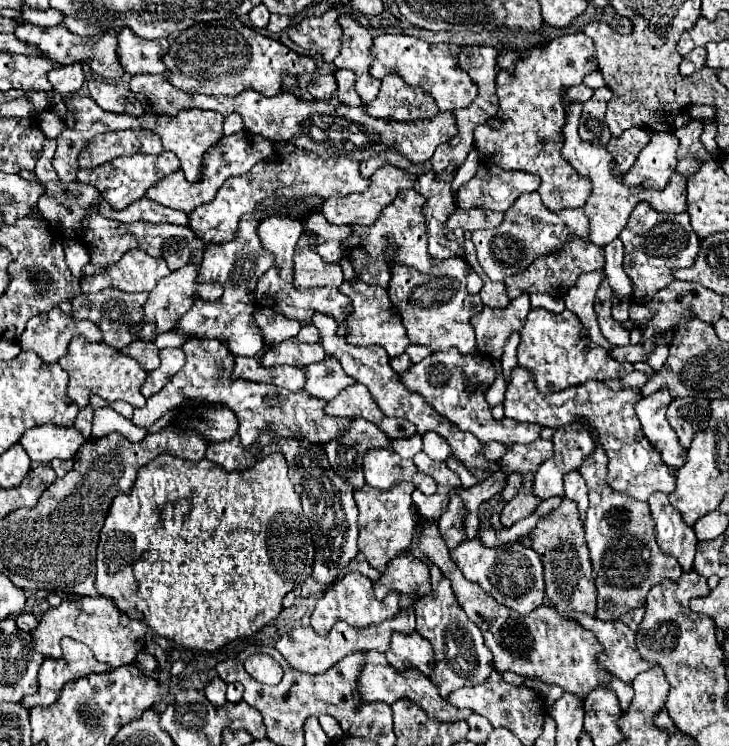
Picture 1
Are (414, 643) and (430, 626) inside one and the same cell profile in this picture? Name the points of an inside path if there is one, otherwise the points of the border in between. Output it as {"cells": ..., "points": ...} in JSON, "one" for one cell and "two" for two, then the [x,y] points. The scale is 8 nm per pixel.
{"cells":"two","points":[[415,630],[430,642],[434,652],[435,665],[430,678]]}

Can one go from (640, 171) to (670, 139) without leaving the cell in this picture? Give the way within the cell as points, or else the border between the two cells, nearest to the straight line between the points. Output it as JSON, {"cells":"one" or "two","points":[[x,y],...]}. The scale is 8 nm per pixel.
{"cells":"one","points":[[656,167]]}

